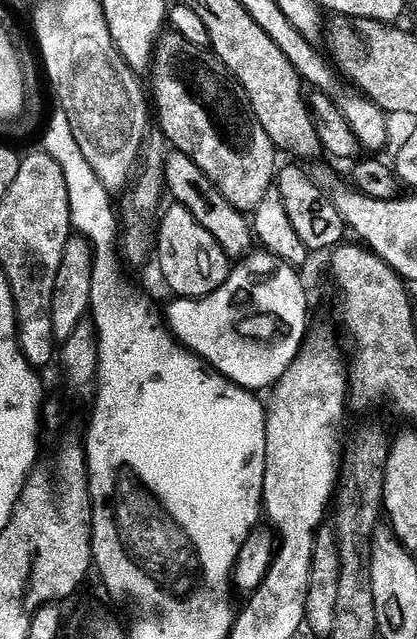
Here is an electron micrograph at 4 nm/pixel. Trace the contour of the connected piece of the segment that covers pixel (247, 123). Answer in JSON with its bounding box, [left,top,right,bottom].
[152,29,278,213]

